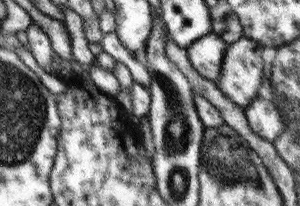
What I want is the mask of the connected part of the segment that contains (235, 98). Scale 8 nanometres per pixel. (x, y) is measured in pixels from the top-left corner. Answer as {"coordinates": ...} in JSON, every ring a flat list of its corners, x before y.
{"coordinates":[[242,37,227,47,219,80,214,83,236,105,245,108,257,97,264,79,264,46]]}

